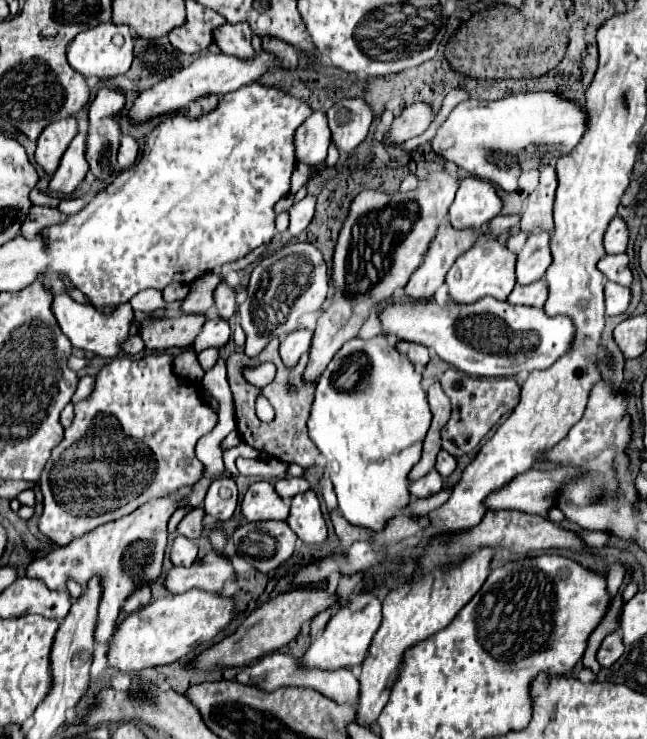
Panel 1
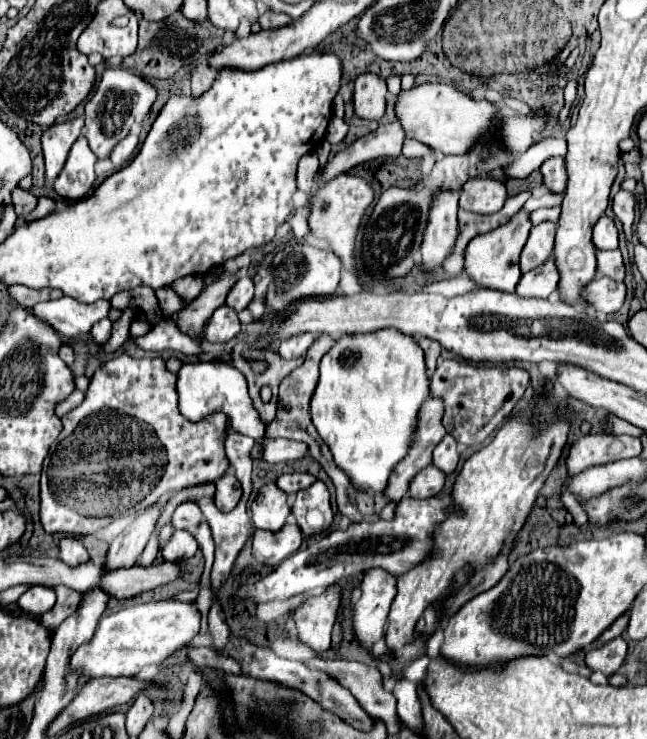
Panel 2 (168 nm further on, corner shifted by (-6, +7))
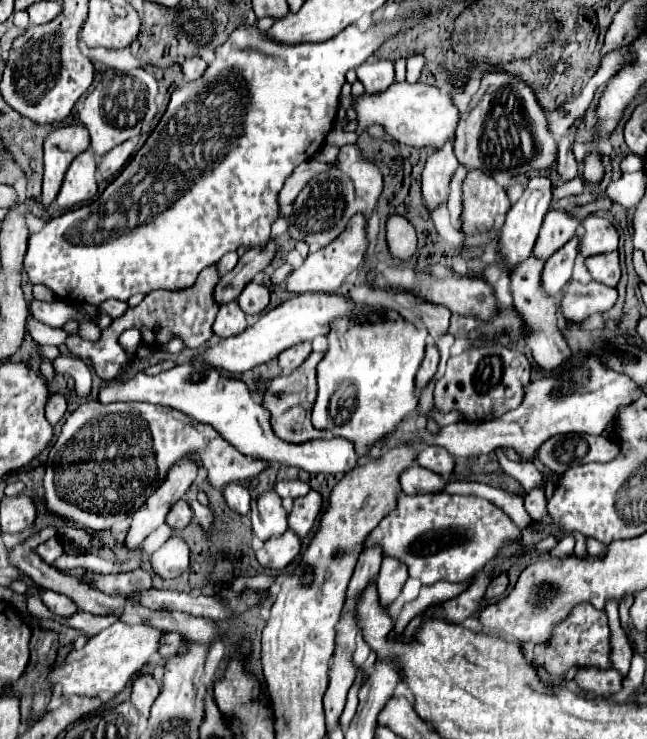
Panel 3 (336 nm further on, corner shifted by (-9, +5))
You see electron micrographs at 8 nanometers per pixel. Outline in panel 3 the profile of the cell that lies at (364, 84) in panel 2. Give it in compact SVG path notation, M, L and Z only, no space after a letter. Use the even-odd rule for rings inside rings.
M368 59L356 69L356 73L368 93L380 93L394 83L394 61L392 59Z

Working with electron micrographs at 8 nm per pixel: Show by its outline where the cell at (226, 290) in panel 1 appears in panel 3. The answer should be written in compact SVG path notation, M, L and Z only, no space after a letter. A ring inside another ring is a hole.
M250 281L238 297L238 303L246 315L258 315L270 303L270 289L262 283Z

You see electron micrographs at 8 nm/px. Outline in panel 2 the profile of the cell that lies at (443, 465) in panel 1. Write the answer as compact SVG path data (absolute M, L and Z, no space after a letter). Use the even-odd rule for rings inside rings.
M445 435L443 441L433 451L433 465L449 475L449 473L455 471L457 463L459 463L457 443L455 443L455 439L451 435Z

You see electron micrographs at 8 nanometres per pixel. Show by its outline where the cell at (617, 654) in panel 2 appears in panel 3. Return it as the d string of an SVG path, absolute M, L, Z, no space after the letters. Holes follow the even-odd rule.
M590 667L590 669L584 669L584 671L578 671L574 681L578 683L578 687L584 691L584 693L592 693L592 695L614 695L622 689L622 677L616 669L598 669L596 667Z

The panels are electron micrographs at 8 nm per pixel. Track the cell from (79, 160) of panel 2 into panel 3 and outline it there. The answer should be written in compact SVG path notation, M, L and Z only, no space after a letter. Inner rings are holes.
M86 151L86 153L80 153L68 167L60 193L56 197L56 203L62 209L70 209L78 203L92 201L96 191L98 191L96 159L92 157L90 151Z

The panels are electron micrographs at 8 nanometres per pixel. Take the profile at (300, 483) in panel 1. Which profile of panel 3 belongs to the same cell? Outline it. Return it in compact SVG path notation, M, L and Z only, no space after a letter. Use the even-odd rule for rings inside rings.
M278 481L276 483L276 487L274 487L274 491L284 499L284 497L292 497L292 499L296 499L296 497L302 497L302 495L306 495L308 491L310 491L310 485L308 483L304 483L304 481Z

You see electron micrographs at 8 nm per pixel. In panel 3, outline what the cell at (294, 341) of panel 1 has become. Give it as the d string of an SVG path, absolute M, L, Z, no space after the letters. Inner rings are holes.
M298 343L298 347L290 347L290 349L282 351L282 355L278 355L278 365L280 365L282 373L294 371L298 365L304 363L304 359L310 353L312 353L312 345L310 343Z

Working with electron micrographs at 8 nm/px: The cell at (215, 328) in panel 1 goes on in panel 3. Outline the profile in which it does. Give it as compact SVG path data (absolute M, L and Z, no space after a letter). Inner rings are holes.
M236 301L224 303L216 315L212 329L214 329L214 335L222 337L222 339L228 335L242 333L242 329L246 329L246 317L244 317L244 311L240 309L240 305Z

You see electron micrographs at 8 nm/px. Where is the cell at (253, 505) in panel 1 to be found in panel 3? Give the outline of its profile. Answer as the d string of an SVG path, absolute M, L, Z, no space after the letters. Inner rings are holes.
M276 491L260 493L252 501L252 533L266 541L270 537L278 537L288 529L288 513L282 507L282 499L276 495Z

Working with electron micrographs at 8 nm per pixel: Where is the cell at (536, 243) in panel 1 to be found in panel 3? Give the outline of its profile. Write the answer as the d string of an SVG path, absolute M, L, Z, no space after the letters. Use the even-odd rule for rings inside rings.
M550 209L544 217L540 235L536 239L534 255L538 259L548 259L552 253L556 253L564 243L568 243L574 237L578 225L580 221L572 217L566 209Z

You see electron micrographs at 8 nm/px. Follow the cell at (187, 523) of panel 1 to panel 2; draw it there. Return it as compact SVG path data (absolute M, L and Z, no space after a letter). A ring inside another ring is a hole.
M193 501L181 503L173 513L173 527L175 529L193 531L193 529L197 529L201 525L201 521L203 521L203 513L201 513L199 505L193 503Z

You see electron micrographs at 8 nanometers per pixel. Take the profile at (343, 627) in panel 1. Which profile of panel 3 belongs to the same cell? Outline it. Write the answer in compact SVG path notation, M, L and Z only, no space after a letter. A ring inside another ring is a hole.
M382 559L382 569L376 577L378 593L380 593L380 603L390 605L402 591L402 585L406 583L406 565L398 563L398 559Z

